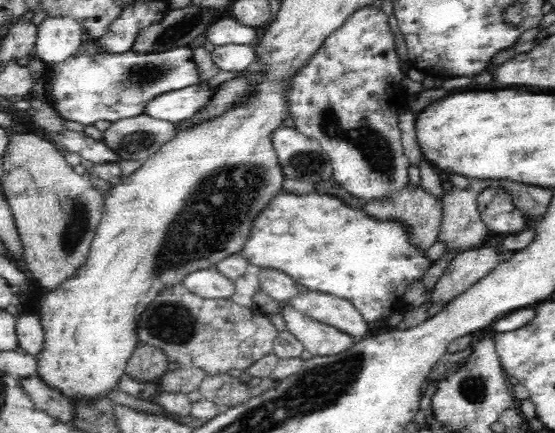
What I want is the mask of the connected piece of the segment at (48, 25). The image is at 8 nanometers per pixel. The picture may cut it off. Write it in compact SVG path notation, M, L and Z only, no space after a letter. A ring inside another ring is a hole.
M47 17L38 26L35 52L47 64L60 63L81 45L82 25L69 17Z

